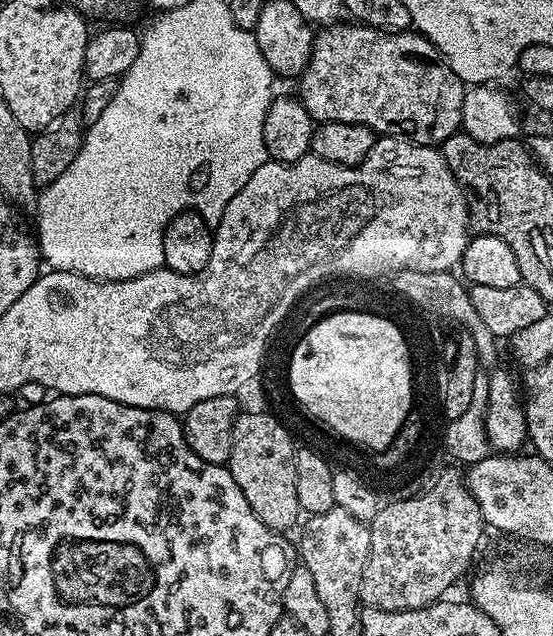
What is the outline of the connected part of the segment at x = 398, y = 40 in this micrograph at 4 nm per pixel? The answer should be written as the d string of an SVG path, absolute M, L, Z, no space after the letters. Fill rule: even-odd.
M343 23L324 27L320 31L323 33L315 36L309 62L297 80L297 98L309 110L312 120L360 124L379 136L398 136L424 146L441 146L445 138L460 131L465 85L424 36L414 30L378 32L368 24Z

